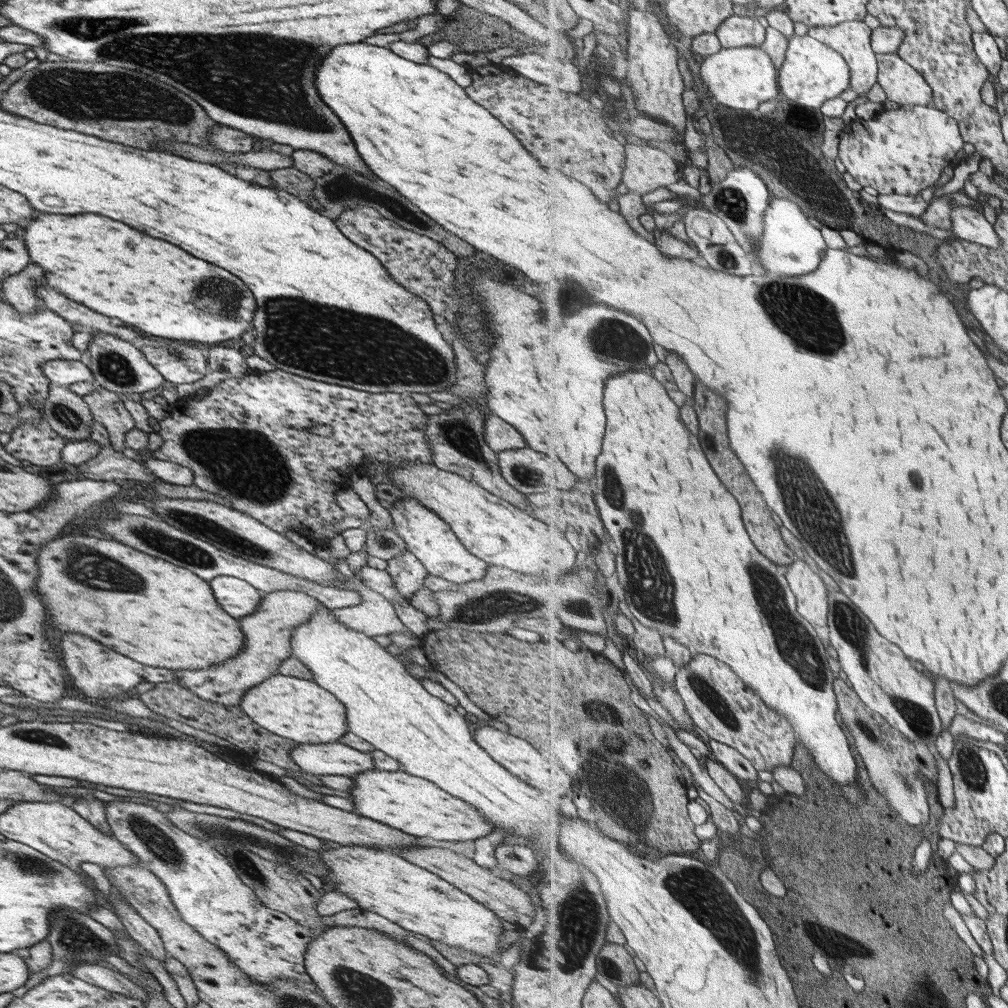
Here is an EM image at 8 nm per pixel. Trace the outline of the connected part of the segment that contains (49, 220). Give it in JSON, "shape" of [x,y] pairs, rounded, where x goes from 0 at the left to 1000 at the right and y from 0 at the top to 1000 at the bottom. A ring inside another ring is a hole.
{"shape":[[[41,212],[24,222],[25,226],[20,233],[30,259],[39,262],[45,270],[43,283],[53,286],[72,300],[86,304],[92,310],[118,315],[122,321],[128,321],[150,333],[191,337],[203,345],[220,340],[221,337],[237,335],[241,329],[250,325],[254,302],[245,284],[231,272],[225,272],[225,268],[191,256],[168,240],[144,234],[120,220],[102,216],[98,212]]]}

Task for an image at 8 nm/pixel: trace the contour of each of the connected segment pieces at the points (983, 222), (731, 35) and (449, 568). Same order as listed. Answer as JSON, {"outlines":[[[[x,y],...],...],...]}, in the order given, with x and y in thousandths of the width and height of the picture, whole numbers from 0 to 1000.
{"outlines":[[[[948,202],[944,208],[946,222],[942,227],[947,235],[983,246],[993,246],[995,240],[975,211],[964,204]]],[[[725,16],[713,29],[715,44],[719,48],[755,46],[760,41],[760,22],[755,16]]],[[[400,491],[385,507],[389,514],[391,527],[401,536],[403,546],[411,550],[423,567],[449,579],[459,579],[465,576],[475,576],[479,573],[483,560],[469,552],[447,528],[446,522],[441,520],[434,511],[418,502],[414,496]]]]}

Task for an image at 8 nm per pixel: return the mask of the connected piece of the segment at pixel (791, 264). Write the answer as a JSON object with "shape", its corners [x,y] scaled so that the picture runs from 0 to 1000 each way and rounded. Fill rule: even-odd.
{"shape":[[[766,195],[758,212],[758,229],[754,236],[750,256],[762,272],[797,274],[813,266],[823,247],[814,226],[809,226],[793,202],[781,196]]]}

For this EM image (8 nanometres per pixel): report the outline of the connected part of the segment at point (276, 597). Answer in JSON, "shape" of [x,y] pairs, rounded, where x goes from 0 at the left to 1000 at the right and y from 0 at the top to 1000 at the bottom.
{"shape":[[[274,585],[260,589],[258,598],[250,609],[237,613],[243,639],[233,653],[223,655],[221,659],[213,659],[205,665],[174,665],[171,677],[184,682],[201,694],[223,700],[236,700],[244,685],[276,667],[278,657],[287,652],[290,646],[290,625],[303,619],[312,606],[317,605],[319,601],[321,599],[313,593],[297,586]]]}

